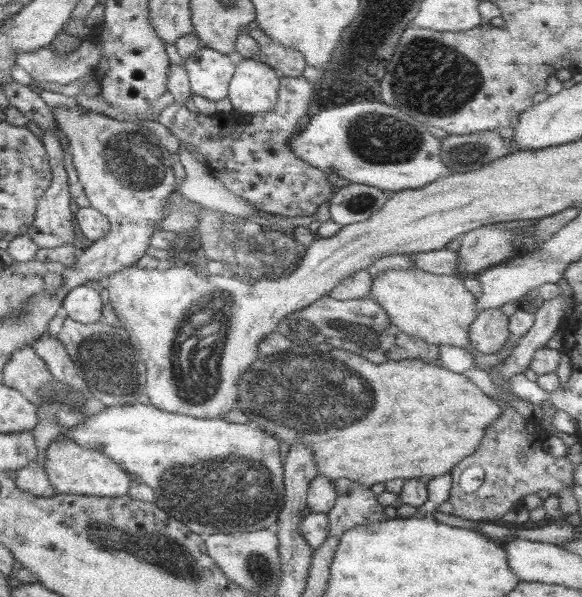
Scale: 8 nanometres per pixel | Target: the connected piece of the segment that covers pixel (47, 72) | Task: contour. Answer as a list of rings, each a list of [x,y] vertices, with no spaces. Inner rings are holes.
[[[84,41],[72,52],[57,57],[49,44],[32,52],[16,51],[16,63],[34,80],[67,85],[81,76],[95,75],[101,52],[100,43]]]

